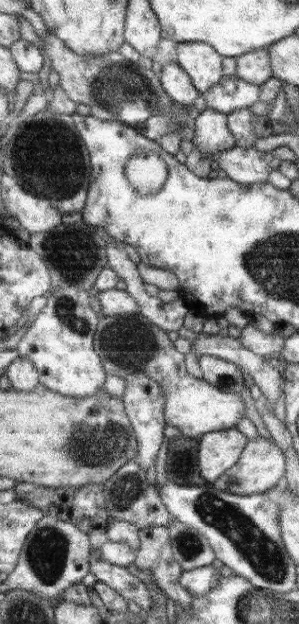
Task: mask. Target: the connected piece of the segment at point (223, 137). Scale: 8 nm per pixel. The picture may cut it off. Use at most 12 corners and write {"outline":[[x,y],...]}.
{"outline":[[208,107],[197,118],[196,148],[231,151],[239,136],[230,113]]}

